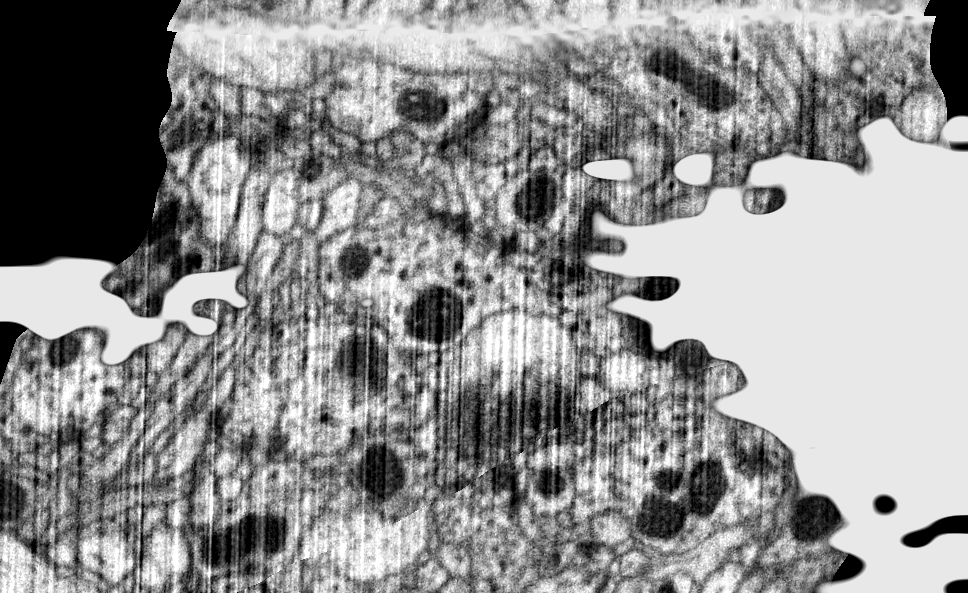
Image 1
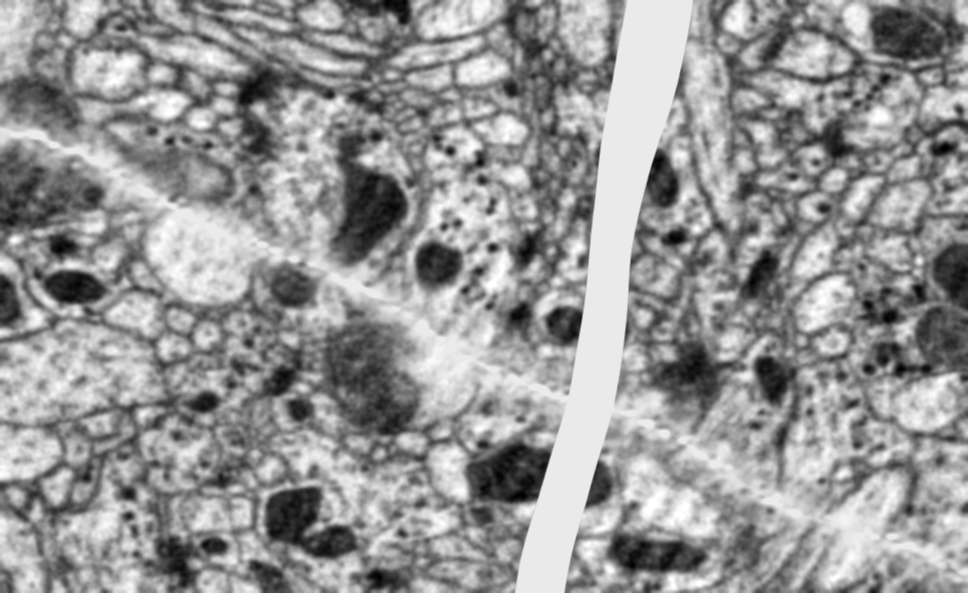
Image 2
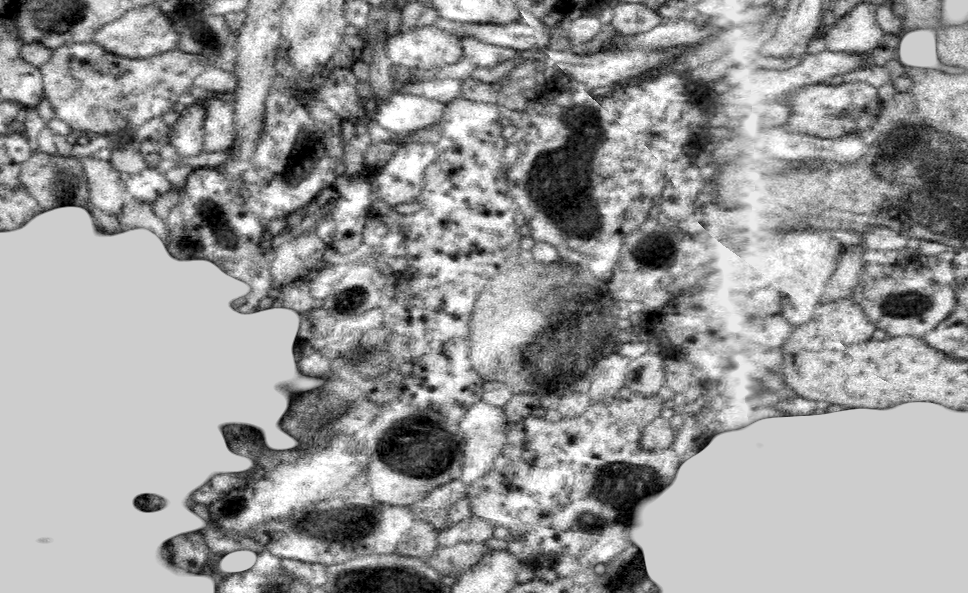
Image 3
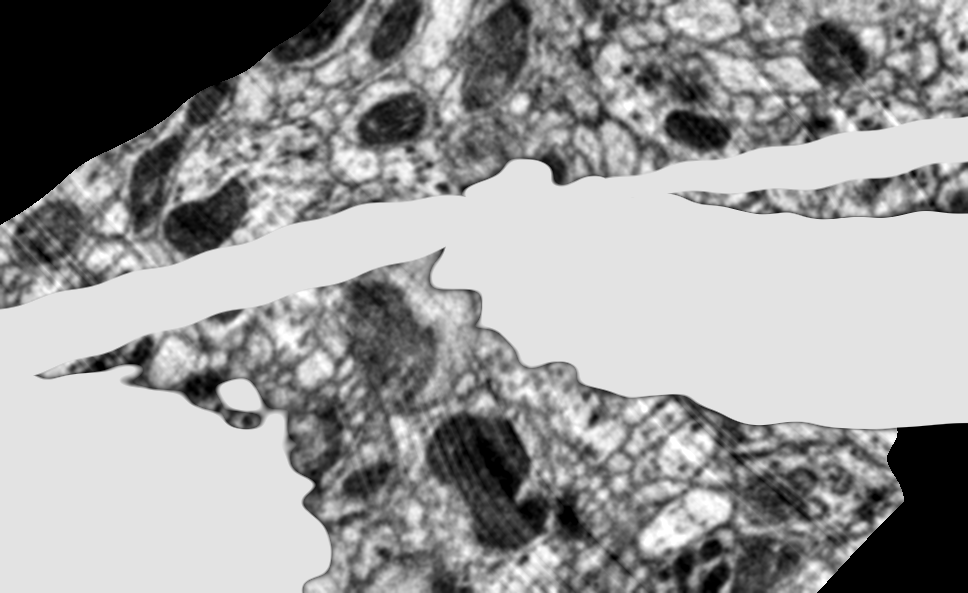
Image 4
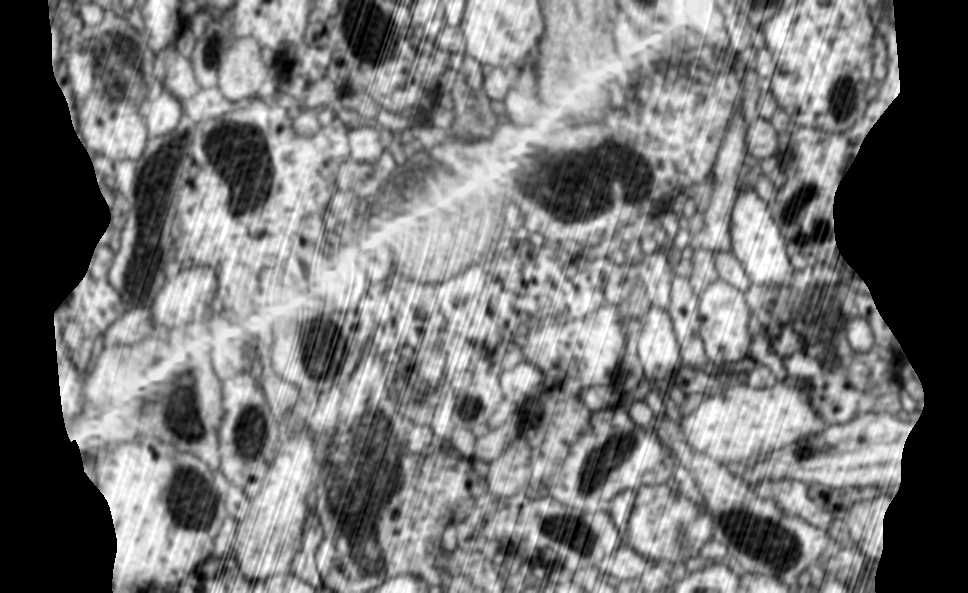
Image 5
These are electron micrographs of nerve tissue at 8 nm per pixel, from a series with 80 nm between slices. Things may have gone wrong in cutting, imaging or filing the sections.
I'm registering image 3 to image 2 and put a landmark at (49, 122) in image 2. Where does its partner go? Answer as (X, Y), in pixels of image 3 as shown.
(894, 152)

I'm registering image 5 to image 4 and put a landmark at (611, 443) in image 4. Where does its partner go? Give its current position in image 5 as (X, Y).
(659, 279)

